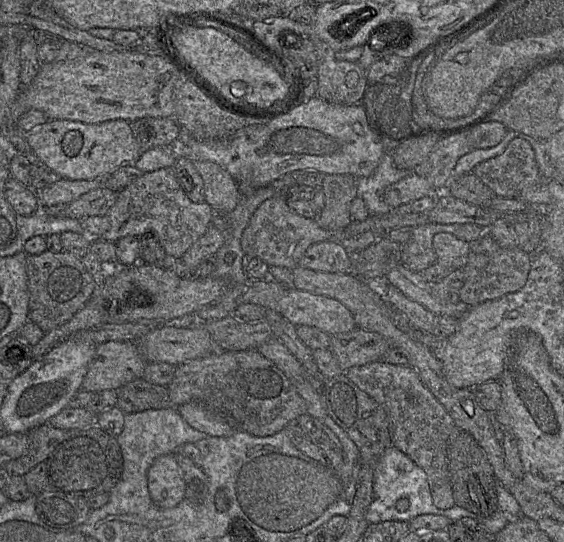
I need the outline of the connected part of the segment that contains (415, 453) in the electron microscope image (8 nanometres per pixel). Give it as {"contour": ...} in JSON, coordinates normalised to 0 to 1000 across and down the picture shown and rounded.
{"contour":[[[679,664],[619,679],[610,686],[638,720],[670,742],[691,773],[695,821],[748,863],[778,939],[807,932],[793,843],[794,810],[807,790],[801,769],[725,673],[699,673]]]}

